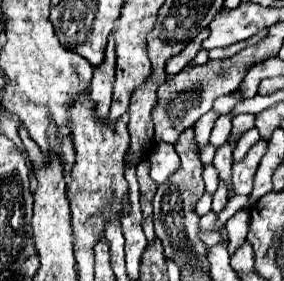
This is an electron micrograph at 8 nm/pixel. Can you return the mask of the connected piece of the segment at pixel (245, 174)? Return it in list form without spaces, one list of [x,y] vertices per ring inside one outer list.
[[[259,139],[251,151],[247,153],[247,157],[239,163],[233,163],[233,187],[235,193],[239,195],[249,195],[253,191],[253,179],[259,167],[261,157],[267,153],[267,141]]]

